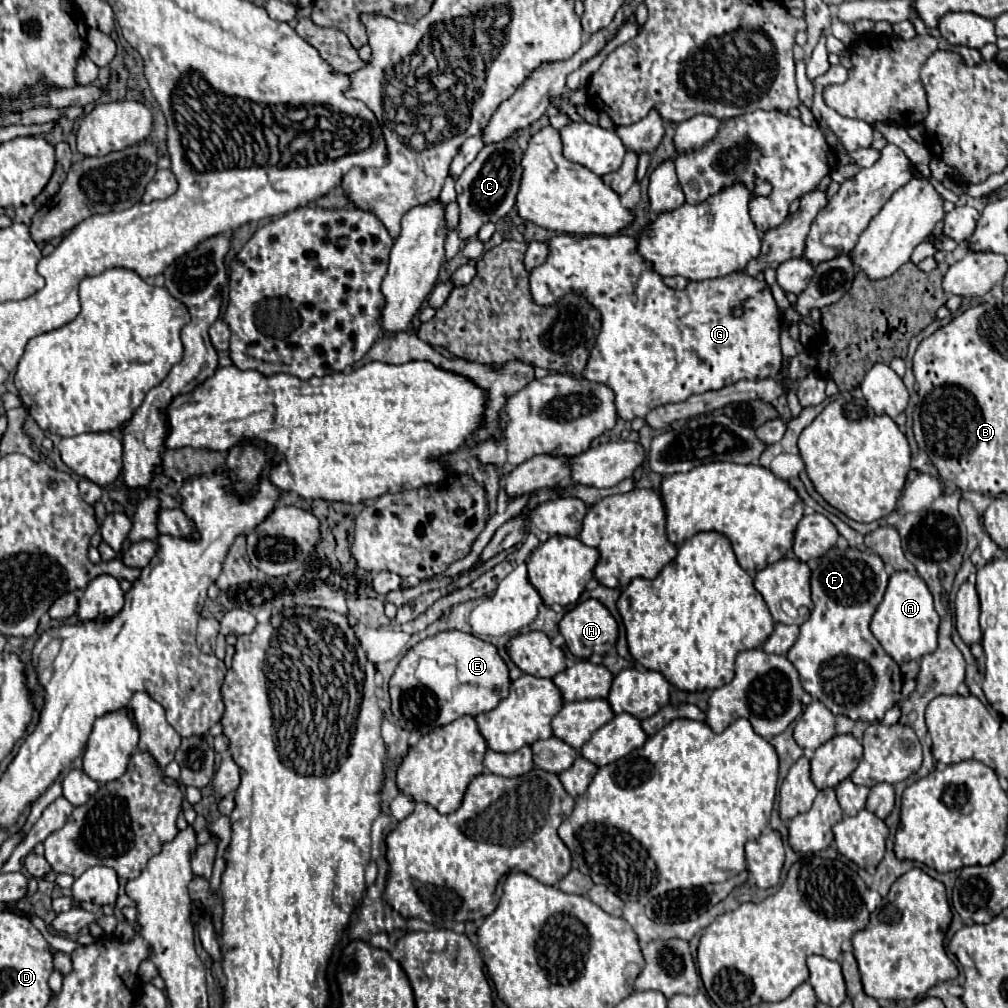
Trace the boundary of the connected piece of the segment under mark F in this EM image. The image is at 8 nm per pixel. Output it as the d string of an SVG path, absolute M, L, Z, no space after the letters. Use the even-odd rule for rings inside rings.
M831 548L823 556L809 562L811 568L811 598L813 612L805 624L801 624L801 632L797 642L789 648L787 658L797 668L801 676L803 688L817 700L821 700L833 714L849 716L851 720L863 722L881 722L887 708L899 704L901 700L901 672L899 666L885 654L881 644L869 630L871 616L879 602L883 600L883 592L887 588L887 572L885 564L877 554L867 554L857 548Z

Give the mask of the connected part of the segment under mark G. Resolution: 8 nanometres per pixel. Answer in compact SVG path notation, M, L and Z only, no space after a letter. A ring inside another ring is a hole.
M557 234L553 238L549 238L547 242L549 248L549 256L545 260L545 264L541 264L539 268L535 268L531 272L531 294L533 294L533 302L537 306L555 306L559 300L563 300L567 294L579 294L583 296L593 308L597 308L601 312L601 332L597 336L597 342L589 354L587 366L583 370L583 376L591 382L599 382L609 386L615 392L615 406L617 406L617 414L631 422L635 418L645 418L649 414L649 410L669 404L669 402L683 402L693 394L703 394L709 390L719 390L727 384L735 384L737 380L761 380L761 378L769 378L769 376L777 376L781 370L781 362L783 362L783 354L781 354L781 346L779 346L779 328L781 328L781 318L777 312L777 304L771 296L771 290L765 282L759 282L757 278L751 278L747 274L741 272L733 272L729 276L723 278L713 278L713 280L701 280L701 282L689 282L687 288L683 290L673 290L669 286L663 284L663 278L651 270L649 262L645 262L639 254L637 254L637 240L625 234L615 234L615 236L573 236L573 234ZM733 306L741 306L743 308L743 316L741 318L733 318L731 316L731 308Z

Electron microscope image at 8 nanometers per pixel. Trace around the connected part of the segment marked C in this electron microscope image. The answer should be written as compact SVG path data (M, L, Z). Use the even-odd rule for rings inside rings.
M521 130L509 138L509 142L501 142L501 146L485 146L477 158L465 168L461 178L457 180L457 204L459 204L459 238L469 240L477 236L479 228L487 222L501 222L511 208L515 206L515 196L517 196L517 186L521 178L521 146L517 144L517 136Z

